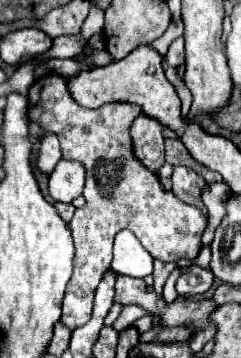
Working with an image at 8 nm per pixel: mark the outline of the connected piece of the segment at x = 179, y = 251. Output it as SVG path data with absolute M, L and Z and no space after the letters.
M47 73L37 79L29 89L29 121L37 123L43 131L55 133L61 143L63 159L79 161L85 167L85 207L77 209L69 221L73 235L75 259L73 275L67 283L61 323L65 327L85 325L91 319L93 295L111 267L113 239L121 229L137 235L141 245L159 261L193 259L201 249L201 235L207 227L203 213L187 203L181 203L173 193L165 191L159 177L145 169L133 155L129 127L141 113L139 105L109 103L99 109L85 109L77 105L65 85L65 77Z

